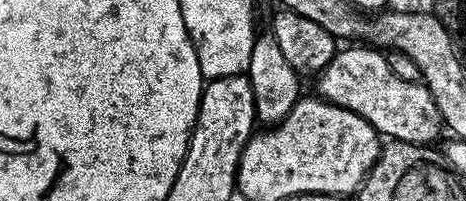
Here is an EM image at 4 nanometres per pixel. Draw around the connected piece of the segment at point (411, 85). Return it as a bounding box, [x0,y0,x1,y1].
[315,47,442,145]

